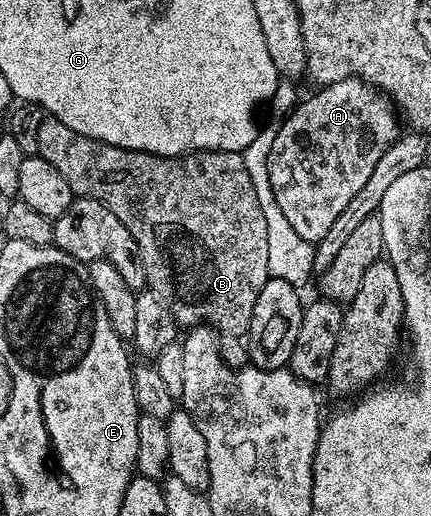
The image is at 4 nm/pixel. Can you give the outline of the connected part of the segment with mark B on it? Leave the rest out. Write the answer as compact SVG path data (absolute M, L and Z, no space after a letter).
M50 115L44 116L37 127L37 147L39 148L38 156L44 157L49 163L53 163L53 167L57 167L57 171L61 171L61 175L65 175L65 183L69 183L75 197L88 197L105 203L109 207L109 211L113 211L113 215L117 215L117 219L121 219L121 223L125 223L129 235L133 235L135 246L139 252L139 267L143 271L146 288L162 301L176 326L196 327L204 325L210 327L217 334L219 352L223 354L224 358L230 359L232 362L239 360L242 362L245 357L244 342L247 340L247 332L251 326L253 303L257 303L257 295L261 295L261 287L265 287L269 276L267 272L269 241L265 231L265 215L261 215L261 207L257 203L257 191L253 187L253 179L249 175L249 167L245 163L243 153L198 149L195 153L182 153L180 157L162 157L152 153L113 147L109 143L89 139L85 135L73 131L73 127L65 127L65 123L61 123L61 119Z

